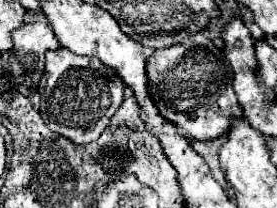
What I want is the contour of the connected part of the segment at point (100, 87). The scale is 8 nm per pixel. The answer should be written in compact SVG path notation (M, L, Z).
M65 47L49 51L45 57L45 73L39 81L39 93L45 103L45 111L41 111L43 121L51 131L71 139L77 145L97 141L123 101L125 83L111 71L111 67L103 67L99 59L79 57Z

